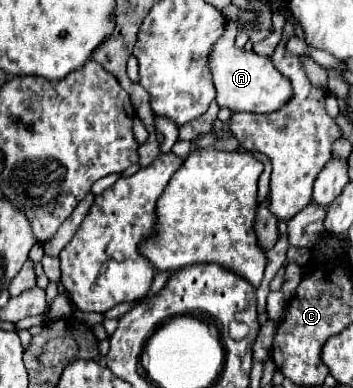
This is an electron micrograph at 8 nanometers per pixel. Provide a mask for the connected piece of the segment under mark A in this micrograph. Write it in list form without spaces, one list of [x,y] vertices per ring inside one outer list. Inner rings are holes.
[[[235,20],[227,22],[225,34],[219,38],[217,46],[213,46],[211,66],[213,66],[213,82],[217,86],[217,102],[221,108],[229,108],[231,112],[275,112],[283,108],[291,96],[293,88],[289,78],[285,78],[271,62],[269,56],[261,56],[257,52],[245,52],[235,48],[237,24]]]

